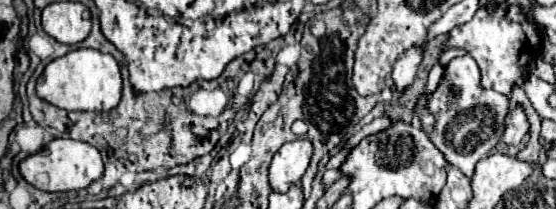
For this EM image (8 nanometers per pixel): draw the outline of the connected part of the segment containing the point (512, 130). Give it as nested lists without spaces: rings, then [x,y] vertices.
[[[516,105],[508,115],[508,125],[506,125],[506,131],[502,135],[502,141],[510,147],[518,145],[522,141],[522,137],[528,133],[528,127],[530,127],[530,123],[528,123],[528,117],[524,113],[524,107]]]

